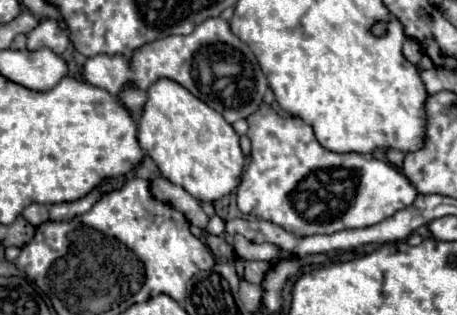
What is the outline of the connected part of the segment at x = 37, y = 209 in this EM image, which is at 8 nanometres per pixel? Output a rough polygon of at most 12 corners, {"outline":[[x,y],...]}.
{"outline":[[32,203],[22,213],[32,225],[48,221],[48,207]]}

